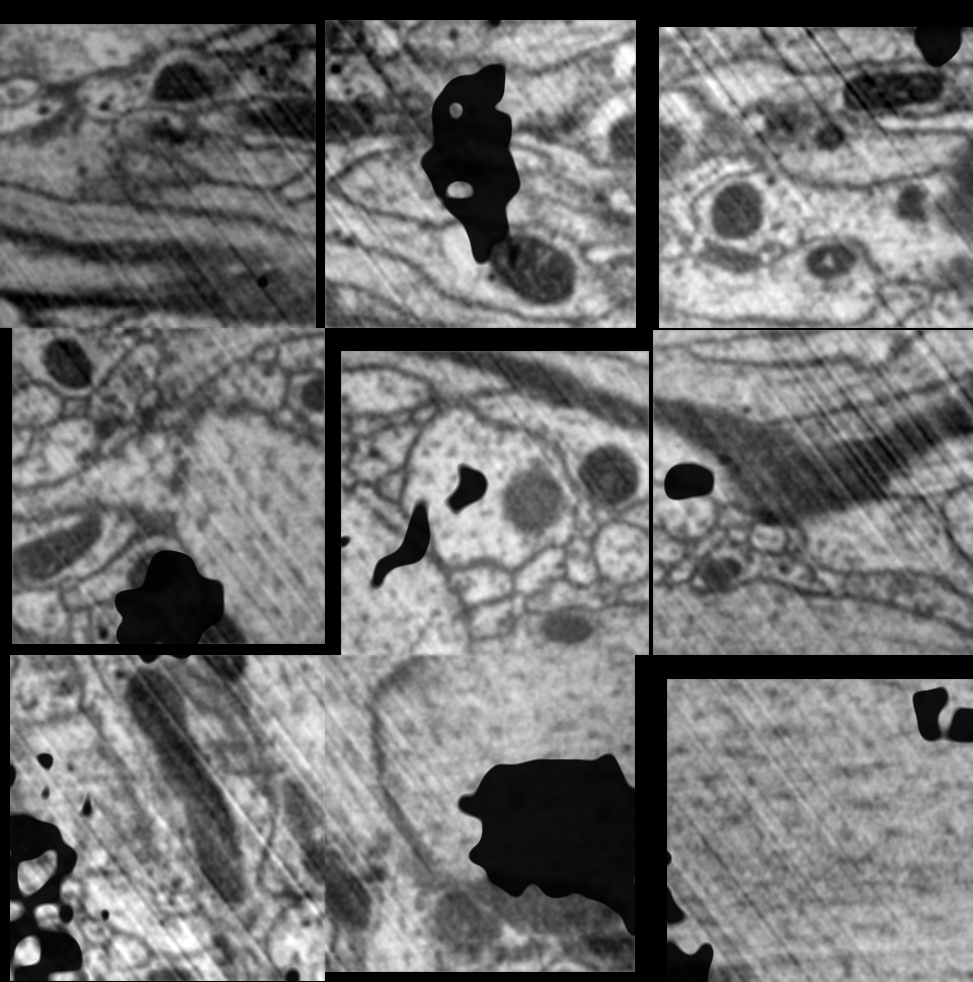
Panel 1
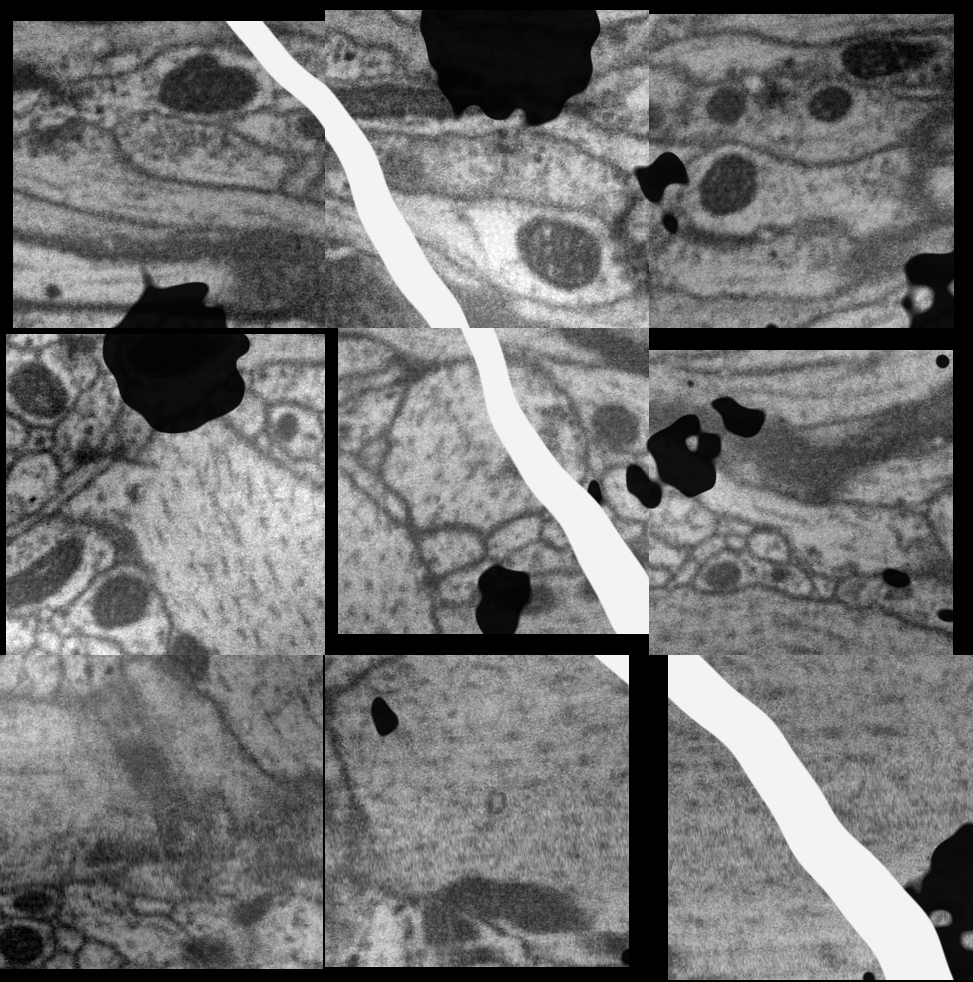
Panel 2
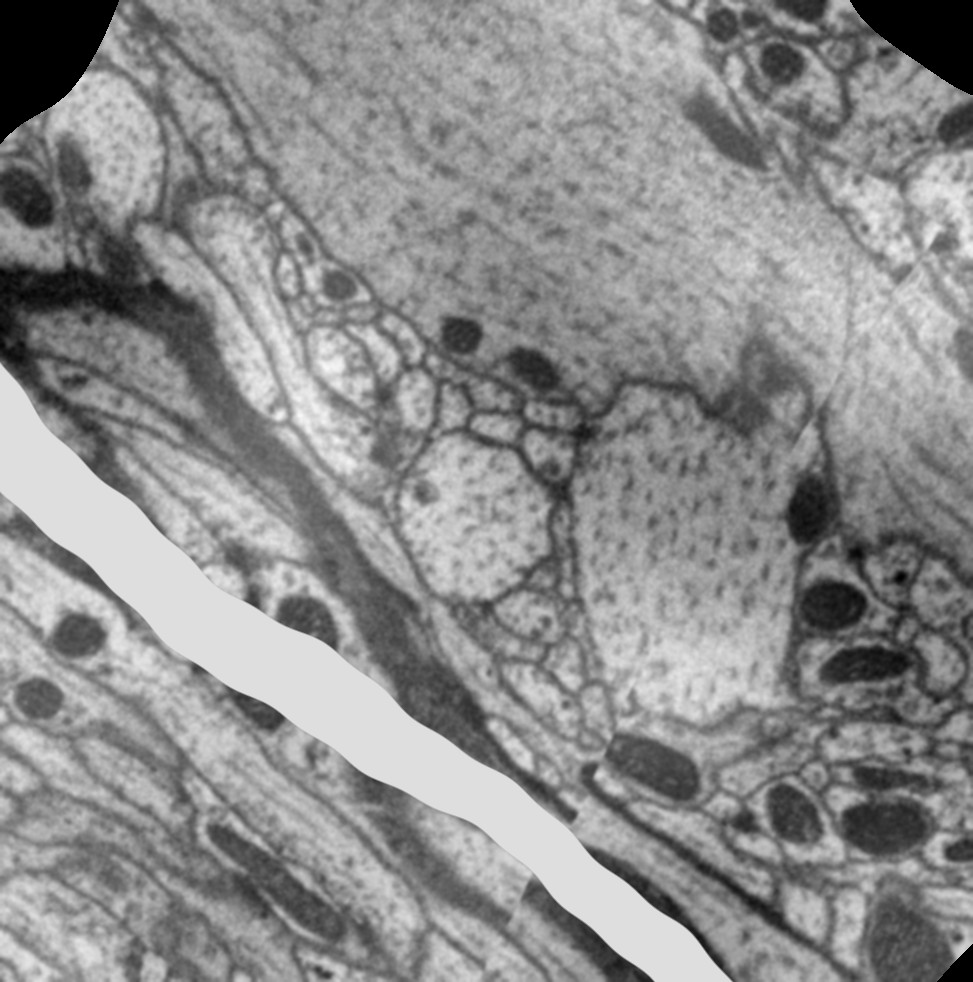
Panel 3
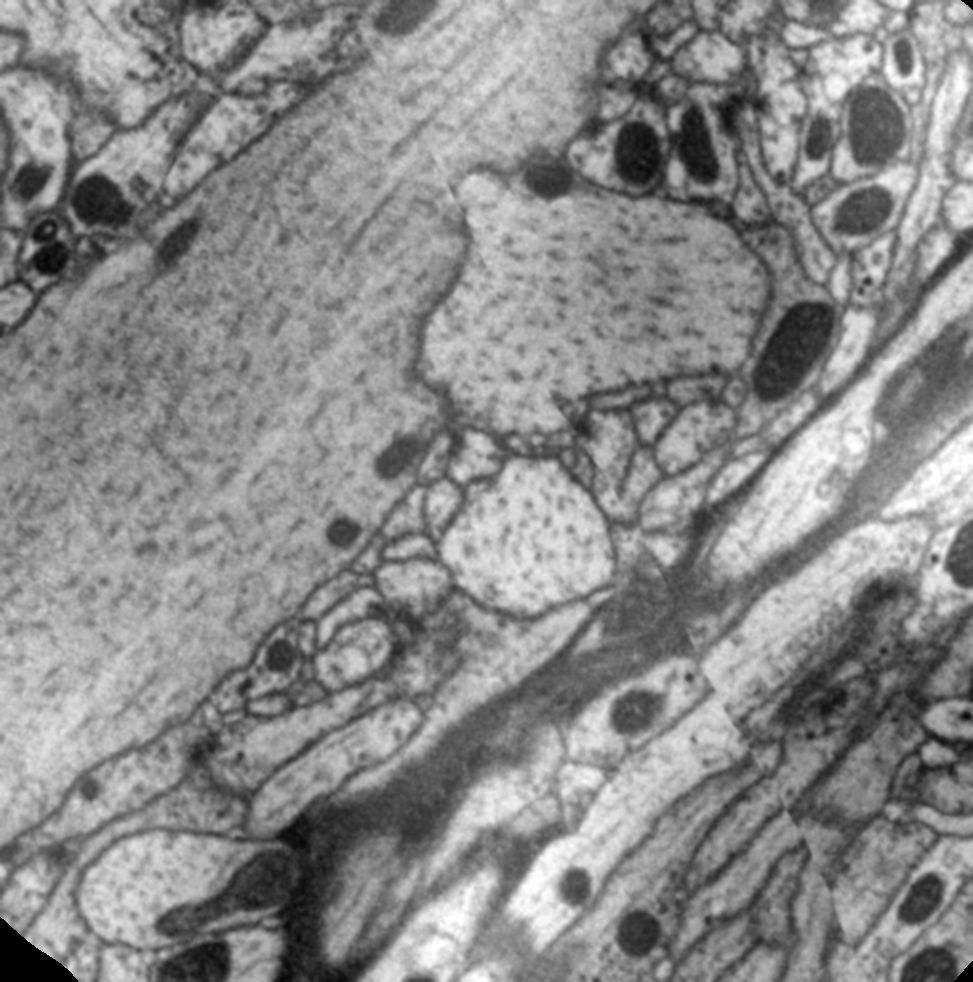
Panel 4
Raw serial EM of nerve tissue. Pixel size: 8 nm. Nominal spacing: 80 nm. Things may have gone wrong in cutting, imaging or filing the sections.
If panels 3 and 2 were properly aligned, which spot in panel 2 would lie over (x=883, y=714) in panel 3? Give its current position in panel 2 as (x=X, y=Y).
(x=15, y=533)

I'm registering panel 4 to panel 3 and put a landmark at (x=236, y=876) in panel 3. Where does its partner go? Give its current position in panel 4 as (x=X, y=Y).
(x=813, y=716)

